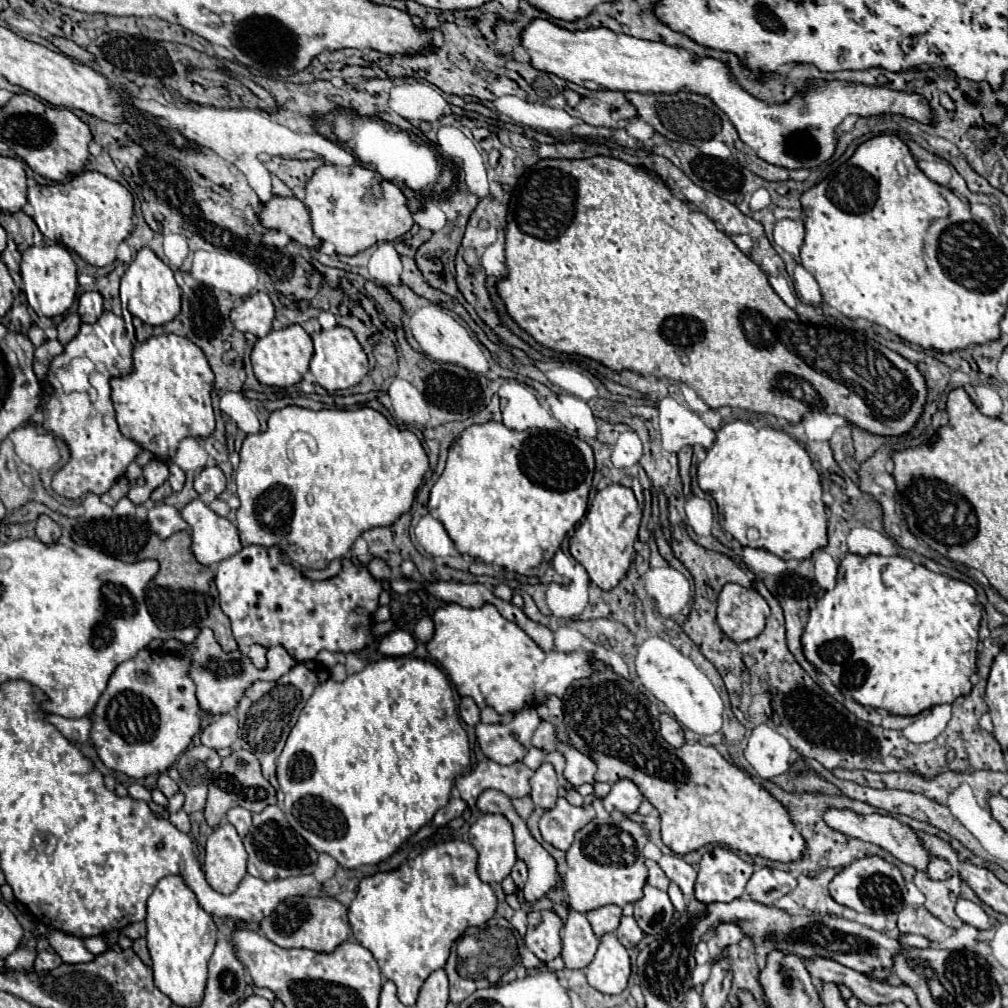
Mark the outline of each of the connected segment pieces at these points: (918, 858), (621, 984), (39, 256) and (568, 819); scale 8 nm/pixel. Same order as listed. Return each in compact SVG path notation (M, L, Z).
M833 808L833 810L827 810L823 818L825 818L825 822L833 830L839 830L839 832L843 832L847 836L853 836L853 838L859 838L859 840L877 844L883 850L891 852L897 860L901 860L905 864L911 864L915 870L925 872L925 866L929 866L929 862L931 862L929 854L925 854L925 850L921 850L921 842L917 842L917 834L913 834L913 828L907 826L907 824L903 824L895 816L889 816L889 814L869 814L869 816L861 816L861 814L855 814L851 810L835 810Z
M605 934L593 962L585 968L587 982L603 994L621 994L631 974L629 954L615 934Z
M61 244L31 246L23 254L23 260L20 262L20 274L28 304L38 314L59 316L71 308L71 304L77 296L77 268L65 246L61 246Z
M565 798L557 800L553 810L547 810L539 820L539 830L545 842L559 850L567 850L573 844L573 836L593 818L591 810L571 806Z

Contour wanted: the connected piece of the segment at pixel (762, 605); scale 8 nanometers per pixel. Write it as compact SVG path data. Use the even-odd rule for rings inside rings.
M729 582L723 586L717 598L717 624L723 630L723 634L733 642L745 642L755 636L759 636L765 628L765 618L769 614L769 606L763 600L763 596L753 588L743 588L735 582Z

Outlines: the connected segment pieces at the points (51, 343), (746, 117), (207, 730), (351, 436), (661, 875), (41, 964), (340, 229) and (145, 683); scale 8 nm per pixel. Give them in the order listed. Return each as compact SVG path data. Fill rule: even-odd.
M45 340L39 348L35 348L35 358L33 358L33 370L35 376L39 378L43 390L49 394L49 390L53 390L49 384L45 384L45 376L49 372L51 360L63 352L63 346L59 344L59 340Z
M535 18L521 30L521 48L529 54L529 64L533 68L555 74L589 90L673 94L687 86L693 92L709 96L729 116L741 140L751 146L759 158L785 168L817 168L829 160L835 152L837 128L849 114L867 118L887 112L903 114L919 122L933 122L929 104L919 94L845 82L813 82L807 94L799 94L787 104L771 106L741 90L731 80L727 66L719 60L697 60L683 48L667 46L663 42L639 40L627 34L615 34L609 28L571 32L545 18Z
M233 714L219 716L211 720L203 730L201 730L201 744L213 750L219 748L229 748L237 740L237 718Z
M285 406L281 410L271 412L271 416L267 420L267 430L263 434L249 434L243 440L239 456L241 456L241 462L235 470L235 484L237 484L237 496L239 496L241 506L237 508L235 524L237 524L239 536L241 536L241 544L243 546L259 544L259 546L267 546L267 548L277 544L293 564L299 564L305 570L321 570L331 560L345 556L349 552L349 548L353 546L355 538L363 530L393 524L401 514L405 514L411 508L415 492L421 486L425 472L429 470L429 460L427 460L427 454L425 454L419 438L409 430L401 430L401 428L393 426L381 412L377 412L369 406L361 406L361 408L353 408L353 410L347 410L347 408L309 410L309 408L301 408L301 406Z
M645 860L645 866L647 866L647 870L649 870L649 878L647 878L647 882L649 882L651 886L659 888L659 890L667 890L667 886L669 886L669 878L667 878L665 872L659 868L659 864L653 862L653 860Z
M39 952L33 964L35 972L43 972L43 970L53 970L61 964L61 958L55 952Z
M323 164L315 170L305 186L305 204L311 210L313 230L323 242L335 244L339 254L357 254L379 240L393 242L413 228L413 216L407 208L403 192L377 172L355 164L351 168L337 168Z
M141 650L135 658L119 664L109 678L105 692L95 704L91 716L91 742L101 762L115 772L123 772L129 778L145 778L149 774L165 772L179 754L191 744L191 738L201 728L203 712L197 706L195 684L187 676L187 662L171 652Z

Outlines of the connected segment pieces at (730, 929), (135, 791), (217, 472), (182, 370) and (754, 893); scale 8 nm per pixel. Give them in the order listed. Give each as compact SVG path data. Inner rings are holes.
M733 922L731 924L721 924L717 928L717 946L719 948L727 948L731 944L739 944L741 938L743 938L741 928L739 926L733 926Z
M131 784L129 786L129 796L135 798L135 800L145 800L145 802L151 802L151 790L147 790L143 784Z
M205 466L201 472L195 476L195 490L199 494L205 492L215 492L217 496L225 490L225 476L219 466Z
M163 334L137 344L133 348L131 372L111 378L109 382L121 434L155 454L157 460L173 460L183 438L209 438L213 434L213 382L213 370L203 350L191 340Z
M759 868L749 878L747 892L751 894L753 900L757 900L761 904L771 904L773 898L777 898L775 892L781 892L781 886L785 886L785 884L789 890L793 890L797 886L797 880L793 882L793 876L789 876L787 872L779 872L779 870L771 870L771 868Z

